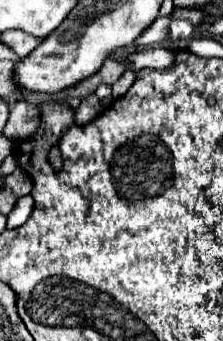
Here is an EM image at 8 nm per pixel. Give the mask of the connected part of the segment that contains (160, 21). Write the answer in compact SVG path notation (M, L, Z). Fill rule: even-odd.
M156 18L154 24L150 24L142 36L136 40L136 44L132 44L134 48L144 48L144 46L150 46L150 44L164 44L168 40L168 26L170 26L170 18Z

